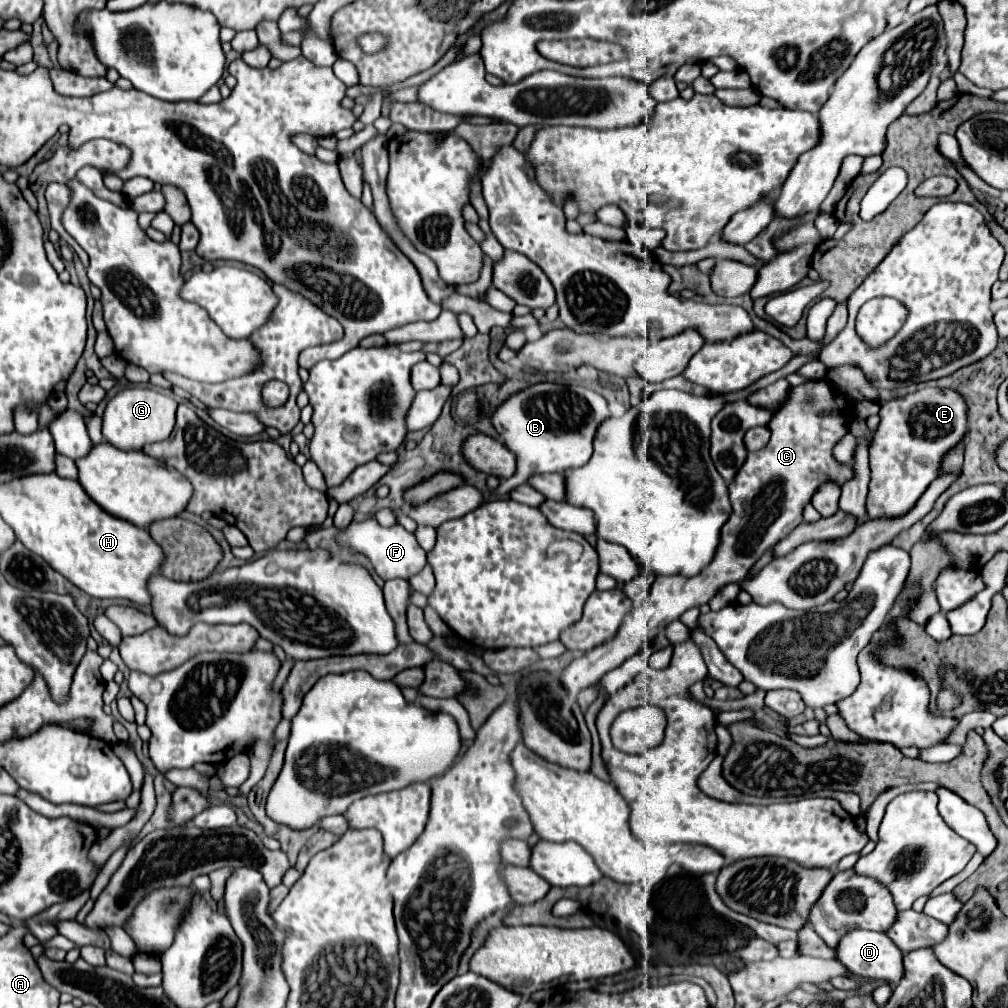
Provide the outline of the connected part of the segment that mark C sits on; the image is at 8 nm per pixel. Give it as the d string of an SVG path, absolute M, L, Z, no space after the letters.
M808 380L800 386L792 386L788 398L784 400L784 404L780 408L782 410L778 410L768 424L768 428L772 432L770 442L762 450L750 452L748 458L746 458L746 464L742 464L742 468L738 470L738 476L734 476L734 480L728 484L730 502L732 502L732 516L722 528L722 544L718 546L718 554L714 556L714 560L698 576L692 576L692 578L686 578L686 576L656 576L656 582L652 584L648 598L625 616L616 636L610 641L584 652L584 656L572 660L560 672L558 682L566 688L566 692L570 692L570 696L576 696L580 690L594 686L606 672L618 668L618 664L622 664L626 658L642 652L644 648L650 648L653 654L652 646L646 643L646 640L654 640L658 632L662 632L672 620L678 620L686 610L708 604L710 598L722 586L726 586L730 582L742 582L746 578L746 572L752 568L752 564L768 548L772 548L778 540L788 536L802 522L804 506L812 502L814 492L818 492L818 488L822 484L834 482L834 484L842 486L848 478L852 480L852 474L854 474L852 464L840 464L832 456L832 448L836 446L836 442L842 436L848 434L848 400L846 400L846 396L840 394L840 392L834 392L834 388L830 388L830 384L826 380L816 380L816 382Z

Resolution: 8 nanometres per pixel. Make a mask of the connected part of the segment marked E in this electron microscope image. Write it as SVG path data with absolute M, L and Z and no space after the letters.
M924 388L904 398L884 402L880 408L880 424L870 446L868 518L894 518L910 512L928 484L938 476L940 458L964 438L966 430L966 404L954 390Z

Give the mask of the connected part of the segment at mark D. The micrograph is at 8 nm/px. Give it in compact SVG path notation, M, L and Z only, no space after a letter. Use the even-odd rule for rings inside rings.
M850 930L838 944L838 960L854 974L898 984L904 974L904 952L892 950L882 932Z

